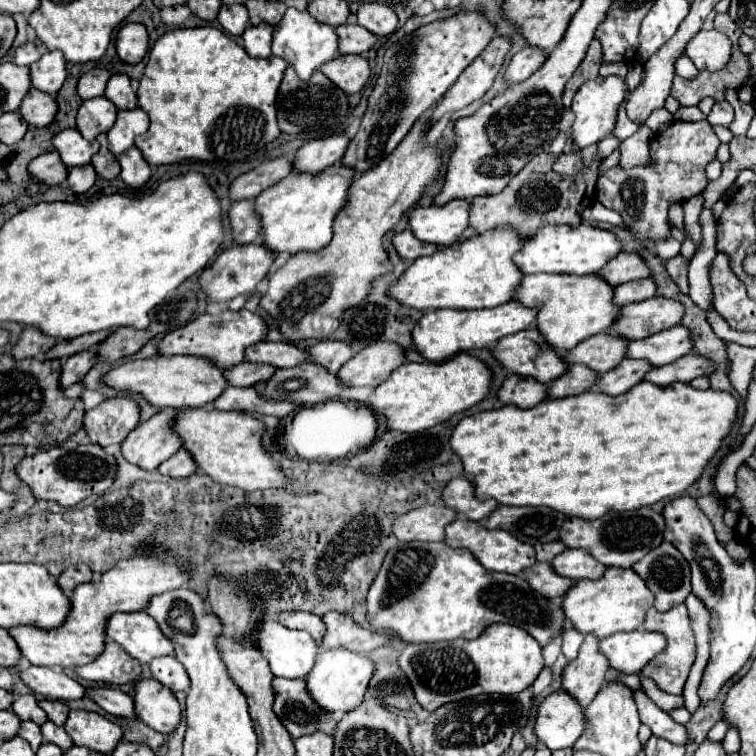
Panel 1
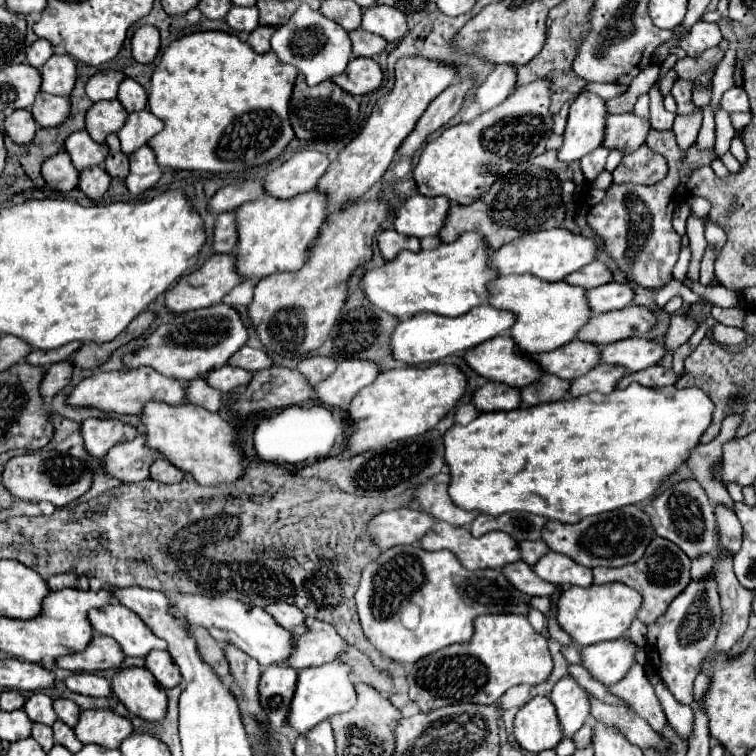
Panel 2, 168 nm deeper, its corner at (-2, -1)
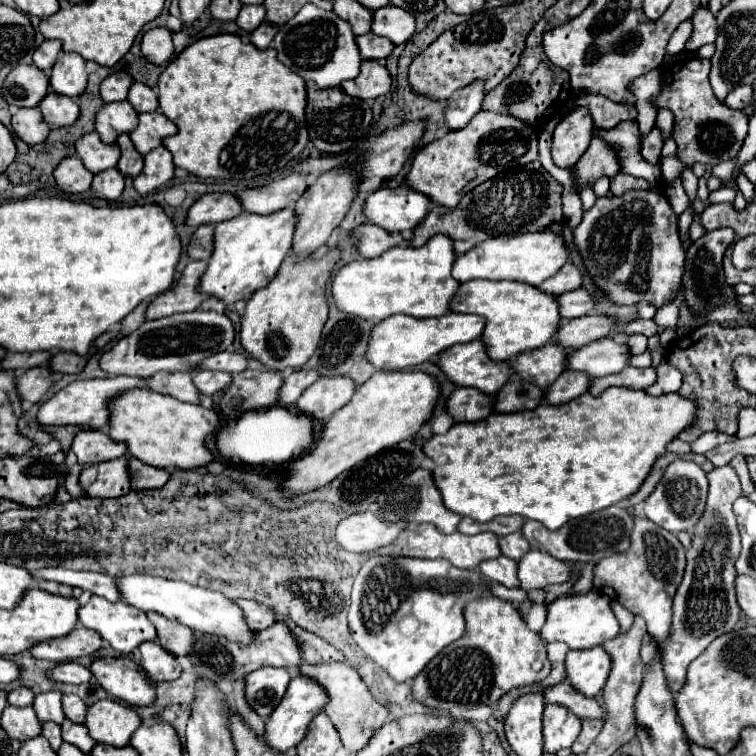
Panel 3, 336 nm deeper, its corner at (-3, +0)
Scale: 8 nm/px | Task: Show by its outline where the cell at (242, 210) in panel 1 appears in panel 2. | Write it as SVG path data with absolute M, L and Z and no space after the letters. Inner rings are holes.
M222 212L216 218L214 228L214 250L220 254L232 254L238 246L238 230L236 230L236 214Z

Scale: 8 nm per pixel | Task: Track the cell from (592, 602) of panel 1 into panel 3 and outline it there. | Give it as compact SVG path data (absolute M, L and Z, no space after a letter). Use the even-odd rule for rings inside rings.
M591 591L587 595L557 597L547 605L547 621L539 631L545 643L563 641L569 645L569 649L591 649L607 639L613 639L617 633L619 633L619 621L615 619L609 607L609 597L599 591Z

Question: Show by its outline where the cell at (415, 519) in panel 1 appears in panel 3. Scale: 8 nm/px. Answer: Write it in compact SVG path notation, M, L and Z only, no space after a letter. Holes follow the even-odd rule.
M365 511L343 519L335 529L335 539L347 551L371 553L379 547L391 545L399 531L403 531L403 523L381 519L379 511Z

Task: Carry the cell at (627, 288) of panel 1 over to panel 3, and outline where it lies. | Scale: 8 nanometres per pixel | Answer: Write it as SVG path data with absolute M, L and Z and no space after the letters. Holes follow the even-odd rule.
M585 289L567 291L563 295L557 295L555 301L559 303L559 315L561 315L561 319L583 317L593 307L593 297Z

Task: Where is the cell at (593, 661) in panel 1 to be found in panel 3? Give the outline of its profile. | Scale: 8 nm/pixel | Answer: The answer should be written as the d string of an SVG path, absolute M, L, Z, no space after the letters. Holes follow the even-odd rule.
M545 707L543 711L543 753L557 753L571 747L581 731L581 719L565 707Z

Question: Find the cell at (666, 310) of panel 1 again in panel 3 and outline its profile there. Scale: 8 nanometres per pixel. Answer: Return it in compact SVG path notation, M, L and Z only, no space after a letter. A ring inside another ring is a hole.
M583 315L571 321L561 321L553 339L563 349L577 349L605 337L613 327L615 321L605 315Z

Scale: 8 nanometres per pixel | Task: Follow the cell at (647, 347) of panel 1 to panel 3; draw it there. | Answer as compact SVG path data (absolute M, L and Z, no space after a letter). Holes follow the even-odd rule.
M597 339L595 343L571 351L565 359L565 367L599 377L627 367L627 357L629 351L625 345L619 345L613 339Z

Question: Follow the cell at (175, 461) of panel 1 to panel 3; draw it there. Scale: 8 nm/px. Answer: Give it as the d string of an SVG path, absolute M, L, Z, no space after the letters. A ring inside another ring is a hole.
M129 457L127 471L131 475L131 489L135 489L135 491L163 487L163 483L167 483L167 479L171 477L171 471L155 469L147 463L139 463L135 457Z

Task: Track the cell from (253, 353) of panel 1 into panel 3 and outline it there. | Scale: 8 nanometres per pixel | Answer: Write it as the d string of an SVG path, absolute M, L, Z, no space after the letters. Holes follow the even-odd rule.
M221 351L221 353L215 353L207 359L203 359L197 369L209 369L209 371L225 371L225 373L239 373L239 371L245 371L247 369L247 357L245 355L239 355L239 353L233 353L233 351Z

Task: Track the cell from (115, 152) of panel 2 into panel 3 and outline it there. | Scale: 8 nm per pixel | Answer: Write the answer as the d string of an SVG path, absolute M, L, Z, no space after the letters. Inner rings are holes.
M127 133L119 135L117 143L121 147L121 159L117 163L119 171L123 171L123 175L127 175L127 177L137 177L143 169L143 155L135 149L135 145Z

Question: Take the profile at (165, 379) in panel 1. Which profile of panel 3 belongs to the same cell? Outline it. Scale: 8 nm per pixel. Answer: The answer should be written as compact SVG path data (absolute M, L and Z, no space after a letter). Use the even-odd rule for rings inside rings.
M105 377L105 379L89 379L89 381L75 381L63 387L59 393L49 397L37 411L37 423L43 427L49 425L79 425L91 427L97 431L107 431L107 403L119 391L129 391L139 387L143 381L135 377Z

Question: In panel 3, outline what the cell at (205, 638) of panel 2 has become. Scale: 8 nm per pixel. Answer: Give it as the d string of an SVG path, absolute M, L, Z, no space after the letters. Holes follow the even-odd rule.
M147 613L147 619L157 629L159 643L173 655L187 655L191 649L193 631L189 627L183 627L181 623L171 623L171 619L163 619L163 615Z

